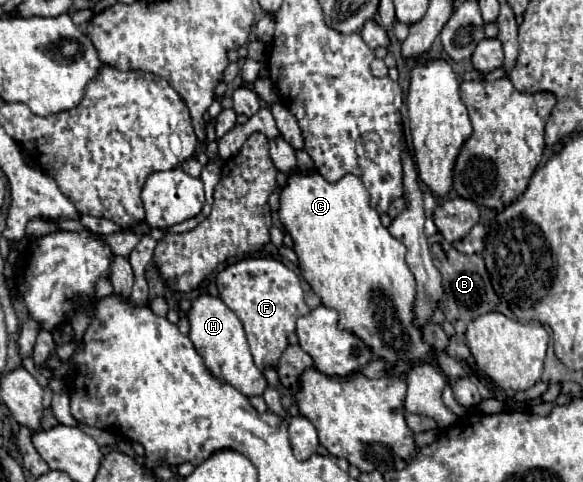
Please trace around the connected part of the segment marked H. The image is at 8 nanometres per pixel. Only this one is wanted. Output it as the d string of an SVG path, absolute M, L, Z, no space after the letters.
M206 294L194 300L188 318L190 318L190 340L196 346L198 354L204 358L204 364L210 370L210 374L220 382L234 386L248 398L262 396L262 392L266 390L266 378L252 360L242 322L236 318L236 314L232 314L232 310L228 310L228 306L220 298Z

